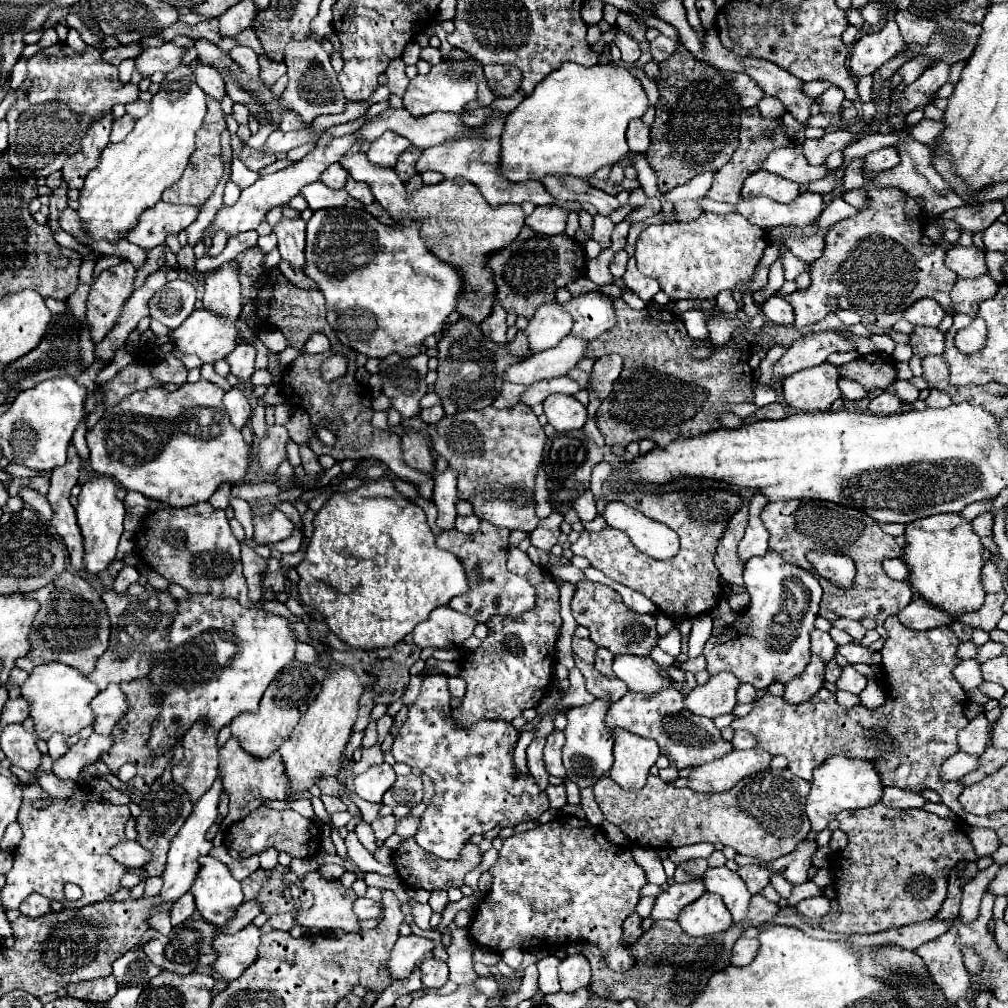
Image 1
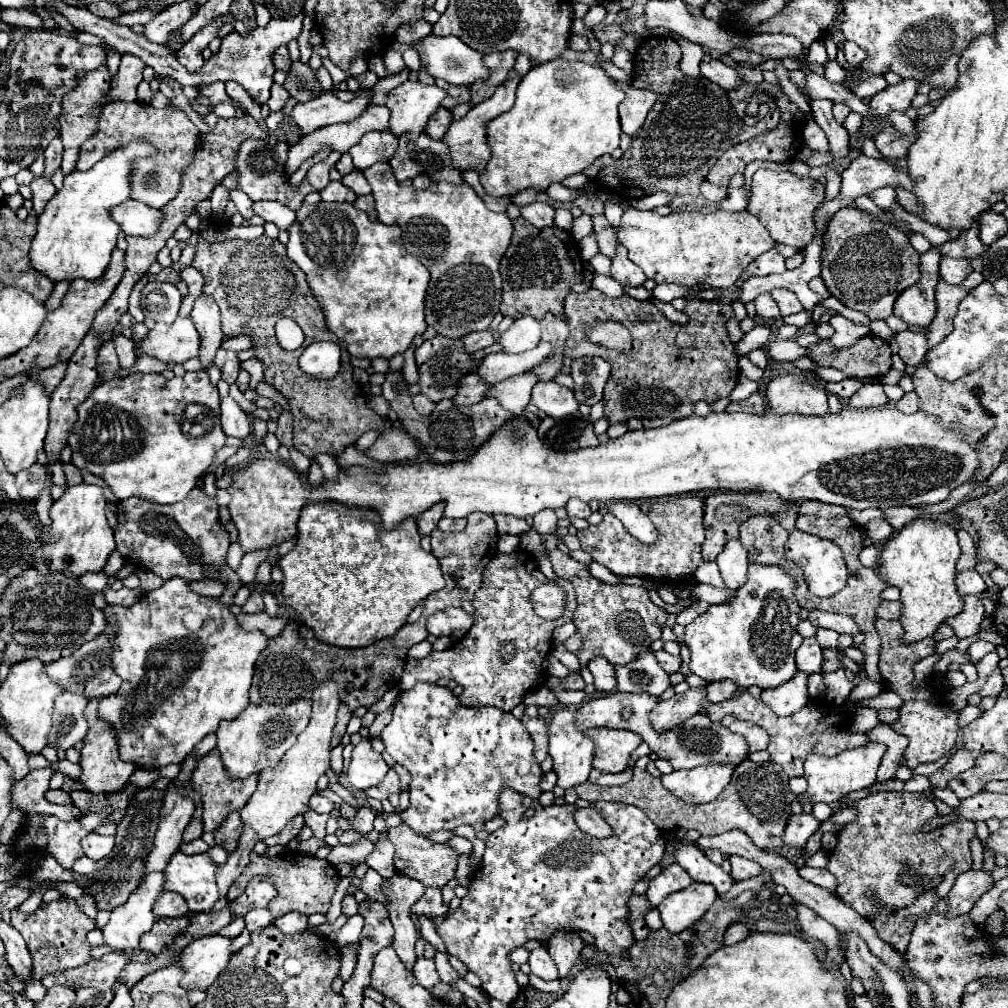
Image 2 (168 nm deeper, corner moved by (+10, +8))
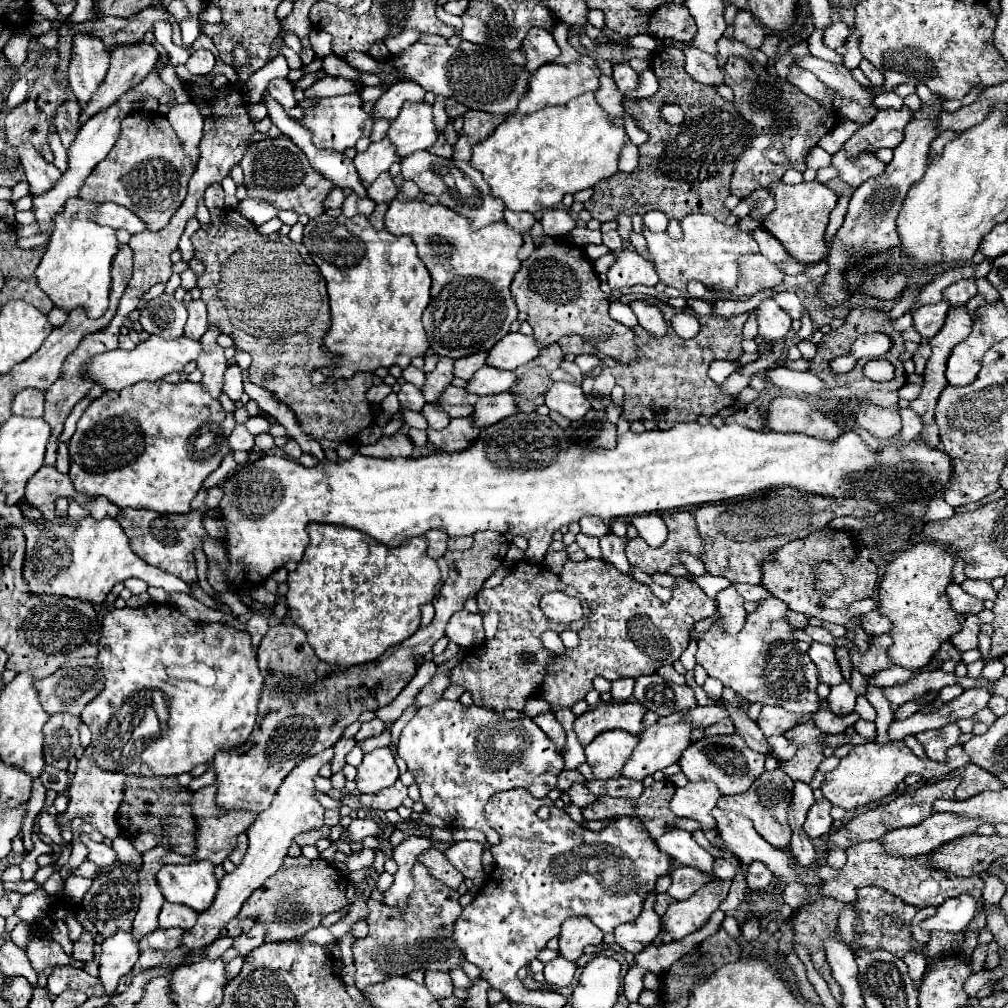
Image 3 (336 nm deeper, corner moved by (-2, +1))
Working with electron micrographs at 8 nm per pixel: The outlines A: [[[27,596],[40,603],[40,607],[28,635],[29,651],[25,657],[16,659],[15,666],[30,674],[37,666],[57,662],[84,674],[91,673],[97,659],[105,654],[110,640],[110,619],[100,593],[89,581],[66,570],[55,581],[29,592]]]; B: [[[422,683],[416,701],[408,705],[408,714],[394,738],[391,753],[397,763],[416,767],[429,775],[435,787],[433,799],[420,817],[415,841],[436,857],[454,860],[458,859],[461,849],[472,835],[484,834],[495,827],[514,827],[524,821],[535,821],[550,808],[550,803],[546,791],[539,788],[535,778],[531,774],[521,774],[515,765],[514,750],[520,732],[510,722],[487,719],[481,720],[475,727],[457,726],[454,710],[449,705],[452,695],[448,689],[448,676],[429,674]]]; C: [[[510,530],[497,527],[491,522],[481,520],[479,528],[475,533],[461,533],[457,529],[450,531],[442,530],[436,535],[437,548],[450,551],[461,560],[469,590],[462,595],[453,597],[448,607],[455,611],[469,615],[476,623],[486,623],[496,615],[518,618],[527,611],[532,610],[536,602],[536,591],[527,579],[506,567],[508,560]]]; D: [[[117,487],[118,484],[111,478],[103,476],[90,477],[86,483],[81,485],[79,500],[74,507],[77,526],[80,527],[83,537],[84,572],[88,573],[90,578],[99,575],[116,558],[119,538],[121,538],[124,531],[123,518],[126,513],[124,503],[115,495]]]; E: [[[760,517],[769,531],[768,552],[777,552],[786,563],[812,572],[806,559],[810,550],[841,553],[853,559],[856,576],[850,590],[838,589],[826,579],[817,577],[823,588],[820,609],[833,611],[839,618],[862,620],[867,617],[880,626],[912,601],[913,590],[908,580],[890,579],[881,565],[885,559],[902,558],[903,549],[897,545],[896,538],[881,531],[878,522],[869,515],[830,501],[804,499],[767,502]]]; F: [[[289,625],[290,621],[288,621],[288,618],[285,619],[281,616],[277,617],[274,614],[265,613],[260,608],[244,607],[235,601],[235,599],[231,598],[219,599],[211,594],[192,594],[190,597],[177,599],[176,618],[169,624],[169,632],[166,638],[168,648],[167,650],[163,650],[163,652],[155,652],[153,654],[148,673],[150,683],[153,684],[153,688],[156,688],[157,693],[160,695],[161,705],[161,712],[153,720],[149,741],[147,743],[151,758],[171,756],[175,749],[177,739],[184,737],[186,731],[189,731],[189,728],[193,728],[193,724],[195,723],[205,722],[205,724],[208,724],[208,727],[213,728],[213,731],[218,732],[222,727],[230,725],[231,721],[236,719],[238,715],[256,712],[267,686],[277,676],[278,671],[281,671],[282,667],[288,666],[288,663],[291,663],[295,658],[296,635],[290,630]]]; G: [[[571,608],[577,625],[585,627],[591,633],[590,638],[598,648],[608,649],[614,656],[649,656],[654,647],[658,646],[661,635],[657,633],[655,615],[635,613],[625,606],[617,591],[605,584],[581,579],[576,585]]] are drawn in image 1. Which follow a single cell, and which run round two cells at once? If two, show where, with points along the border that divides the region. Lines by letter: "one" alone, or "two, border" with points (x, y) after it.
A: one
B: one
C: one
D: one
E: one
F: one
G: one

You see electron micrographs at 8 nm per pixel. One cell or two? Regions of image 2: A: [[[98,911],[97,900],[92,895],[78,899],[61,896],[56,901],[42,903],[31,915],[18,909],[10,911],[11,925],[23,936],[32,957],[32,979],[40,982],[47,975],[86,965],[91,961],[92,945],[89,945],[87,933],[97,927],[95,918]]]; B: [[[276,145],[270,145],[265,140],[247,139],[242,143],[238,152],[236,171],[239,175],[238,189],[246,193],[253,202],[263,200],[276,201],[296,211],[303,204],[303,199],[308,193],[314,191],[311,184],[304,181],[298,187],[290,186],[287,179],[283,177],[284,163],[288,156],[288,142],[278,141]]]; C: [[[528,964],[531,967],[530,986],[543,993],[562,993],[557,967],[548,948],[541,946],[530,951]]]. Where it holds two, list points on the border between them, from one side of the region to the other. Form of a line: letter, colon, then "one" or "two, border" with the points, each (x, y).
A: two, border (77, 899), (78, 906), (94, 919)
B: one
C: two, border (531, 974), (535, 974), (548, 981), (557, 978)

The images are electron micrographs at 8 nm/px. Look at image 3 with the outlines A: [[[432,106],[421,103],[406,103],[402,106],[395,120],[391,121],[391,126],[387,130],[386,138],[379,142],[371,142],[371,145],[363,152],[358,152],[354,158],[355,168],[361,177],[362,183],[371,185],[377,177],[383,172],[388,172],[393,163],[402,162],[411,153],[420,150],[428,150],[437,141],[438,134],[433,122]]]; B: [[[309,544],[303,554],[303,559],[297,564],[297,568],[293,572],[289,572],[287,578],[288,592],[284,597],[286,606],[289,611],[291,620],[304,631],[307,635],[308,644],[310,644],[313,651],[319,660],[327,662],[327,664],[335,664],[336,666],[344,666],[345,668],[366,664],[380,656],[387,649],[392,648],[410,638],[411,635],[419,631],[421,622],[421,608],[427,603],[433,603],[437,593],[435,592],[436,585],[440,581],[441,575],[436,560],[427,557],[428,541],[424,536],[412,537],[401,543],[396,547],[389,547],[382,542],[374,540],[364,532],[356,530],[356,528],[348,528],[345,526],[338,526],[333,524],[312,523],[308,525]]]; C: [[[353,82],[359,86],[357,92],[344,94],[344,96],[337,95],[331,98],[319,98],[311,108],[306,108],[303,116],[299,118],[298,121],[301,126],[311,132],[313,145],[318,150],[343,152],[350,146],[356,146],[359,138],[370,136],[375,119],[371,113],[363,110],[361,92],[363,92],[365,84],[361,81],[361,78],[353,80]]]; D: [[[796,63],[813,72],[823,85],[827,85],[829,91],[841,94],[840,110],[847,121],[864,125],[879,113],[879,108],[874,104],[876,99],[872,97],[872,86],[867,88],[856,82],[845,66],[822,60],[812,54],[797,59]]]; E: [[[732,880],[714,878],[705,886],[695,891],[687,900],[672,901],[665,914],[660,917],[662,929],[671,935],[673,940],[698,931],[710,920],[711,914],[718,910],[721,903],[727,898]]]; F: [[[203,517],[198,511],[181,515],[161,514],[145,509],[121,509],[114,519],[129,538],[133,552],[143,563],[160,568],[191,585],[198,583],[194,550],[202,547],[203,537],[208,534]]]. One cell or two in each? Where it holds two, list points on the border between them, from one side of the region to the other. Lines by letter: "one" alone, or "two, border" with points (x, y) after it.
A: two, border (386, 138), (394, 145), (395, 153), (401, 159)
B: one
C: one
D: one
E: one
F: one

